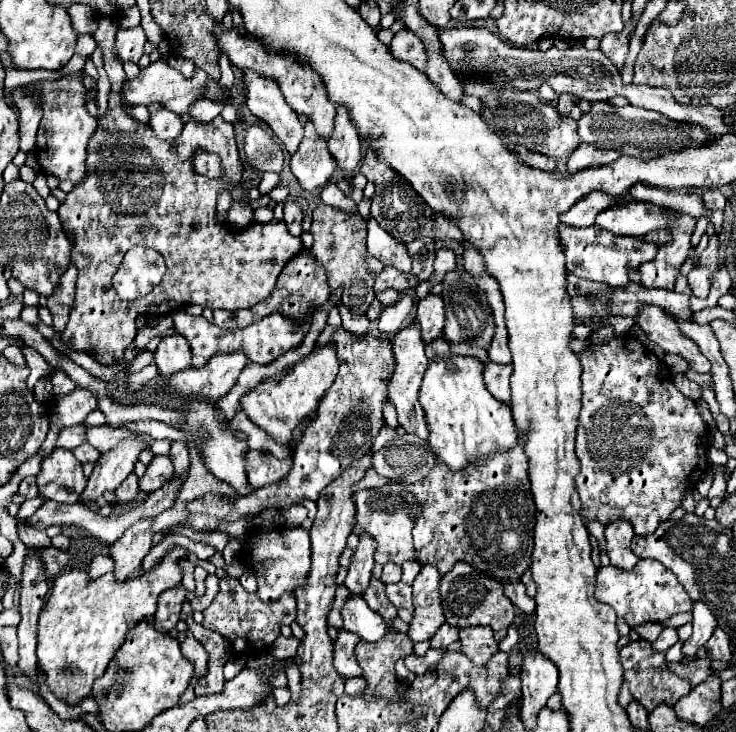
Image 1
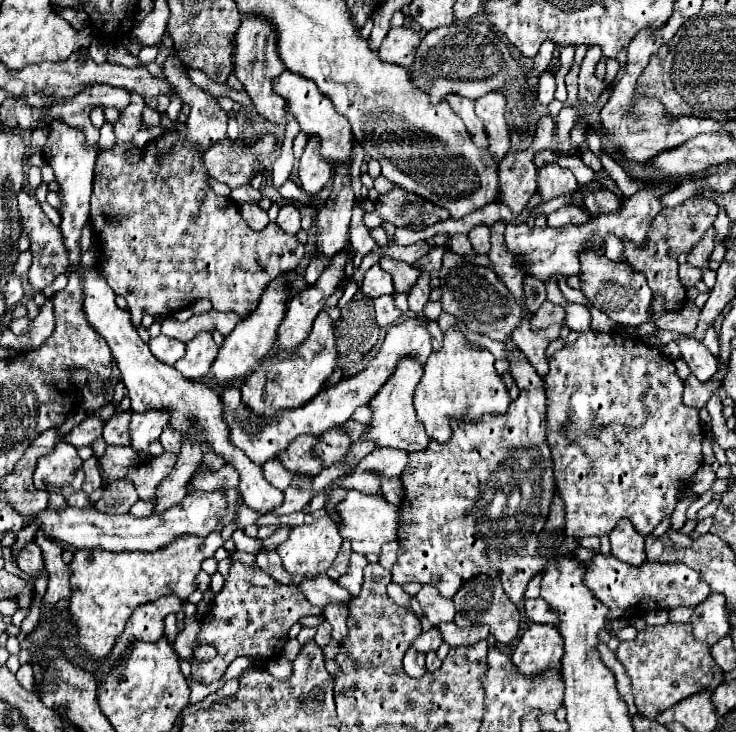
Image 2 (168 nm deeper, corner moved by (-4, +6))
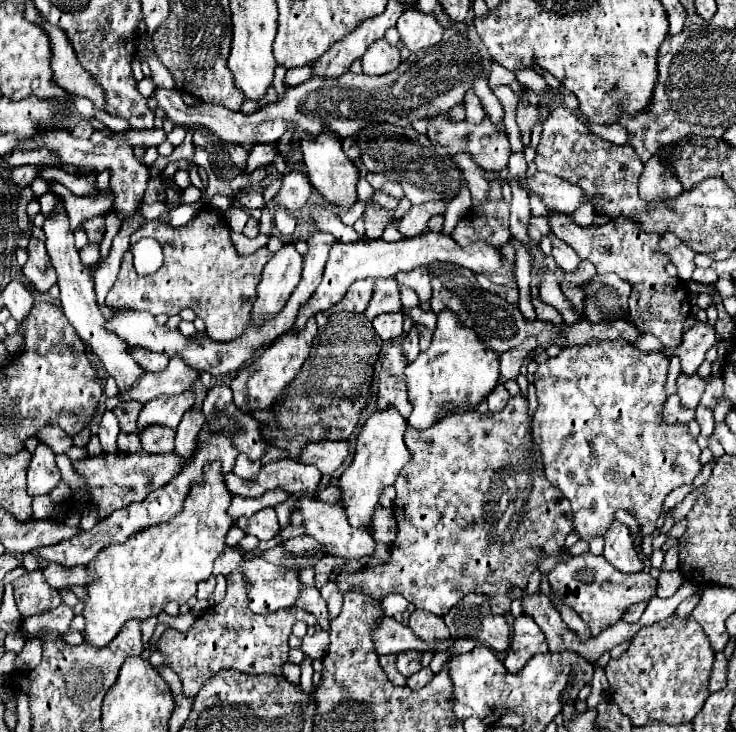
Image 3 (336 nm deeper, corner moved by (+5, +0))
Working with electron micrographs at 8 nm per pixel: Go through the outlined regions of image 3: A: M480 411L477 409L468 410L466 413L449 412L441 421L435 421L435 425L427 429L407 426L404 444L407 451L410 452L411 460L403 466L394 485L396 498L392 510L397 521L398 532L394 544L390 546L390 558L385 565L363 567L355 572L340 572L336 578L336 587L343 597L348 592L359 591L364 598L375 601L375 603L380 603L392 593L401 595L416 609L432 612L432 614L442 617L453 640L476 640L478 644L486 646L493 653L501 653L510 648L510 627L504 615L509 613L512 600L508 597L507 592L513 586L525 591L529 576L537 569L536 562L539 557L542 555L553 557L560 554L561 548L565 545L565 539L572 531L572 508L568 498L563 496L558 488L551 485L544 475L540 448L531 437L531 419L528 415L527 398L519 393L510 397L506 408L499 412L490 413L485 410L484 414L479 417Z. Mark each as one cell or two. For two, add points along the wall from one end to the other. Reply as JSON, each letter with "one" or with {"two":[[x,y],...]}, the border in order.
{"A":{"two":[[503,615],[495,614],[490,609],[487,599],[483,594],[470,592],[441,616]]}}

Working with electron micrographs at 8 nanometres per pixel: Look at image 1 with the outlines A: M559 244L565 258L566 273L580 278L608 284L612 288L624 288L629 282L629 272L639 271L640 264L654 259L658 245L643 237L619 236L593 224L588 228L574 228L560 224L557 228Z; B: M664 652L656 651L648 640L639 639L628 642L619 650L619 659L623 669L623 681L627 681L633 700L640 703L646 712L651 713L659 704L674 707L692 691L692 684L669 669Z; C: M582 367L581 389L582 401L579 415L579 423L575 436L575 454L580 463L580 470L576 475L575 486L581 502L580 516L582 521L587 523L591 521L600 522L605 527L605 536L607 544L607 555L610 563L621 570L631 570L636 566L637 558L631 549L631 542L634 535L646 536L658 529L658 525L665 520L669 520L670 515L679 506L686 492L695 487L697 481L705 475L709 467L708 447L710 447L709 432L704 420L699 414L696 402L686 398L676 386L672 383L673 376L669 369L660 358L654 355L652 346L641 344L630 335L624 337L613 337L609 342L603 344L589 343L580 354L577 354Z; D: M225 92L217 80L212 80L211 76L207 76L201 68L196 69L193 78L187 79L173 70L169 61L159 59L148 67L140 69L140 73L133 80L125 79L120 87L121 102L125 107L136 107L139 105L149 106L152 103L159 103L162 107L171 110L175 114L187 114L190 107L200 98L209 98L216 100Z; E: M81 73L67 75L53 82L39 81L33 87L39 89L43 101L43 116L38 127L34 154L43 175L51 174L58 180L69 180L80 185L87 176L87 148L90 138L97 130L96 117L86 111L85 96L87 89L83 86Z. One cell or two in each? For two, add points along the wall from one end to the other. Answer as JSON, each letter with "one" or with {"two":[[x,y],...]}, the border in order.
{"A":"one","B":"one","C":{"two":[[604,526],[615,519],[625,519],[632,526],[635,534]]},"D":"one","E":"one"}

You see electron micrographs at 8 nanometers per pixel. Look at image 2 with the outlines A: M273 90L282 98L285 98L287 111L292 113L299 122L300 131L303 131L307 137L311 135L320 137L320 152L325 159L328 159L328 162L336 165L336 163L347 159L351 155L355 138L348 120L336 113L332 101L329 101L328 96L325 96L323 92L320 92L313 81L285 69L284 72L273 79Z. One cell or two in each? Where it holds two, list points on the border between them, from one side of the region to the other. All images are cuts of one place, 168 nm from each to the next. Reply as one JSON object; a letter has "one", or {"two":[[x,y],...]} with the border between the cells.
{"A":"one"}

